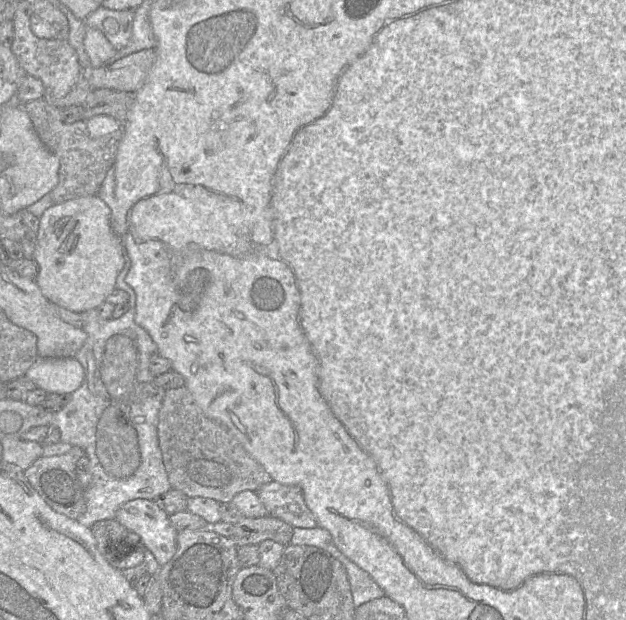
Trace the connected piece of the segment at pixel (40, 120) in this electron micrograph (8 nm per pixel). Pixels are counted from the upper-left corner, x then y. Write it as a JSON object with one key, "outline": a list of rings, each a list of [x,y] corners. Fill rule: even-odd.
{"outline":[[[44,98],[29,101],[23,107],[42,143],[59,159],[59,181],[51,191],[53,203],[61,204],[72,199],[97,195],[108,170],[115,162],[118,145],[122,139],[122,128],[94,139],[89,134],[86,121],[64,123],[61,119],[61,109],[51,106]]]}

